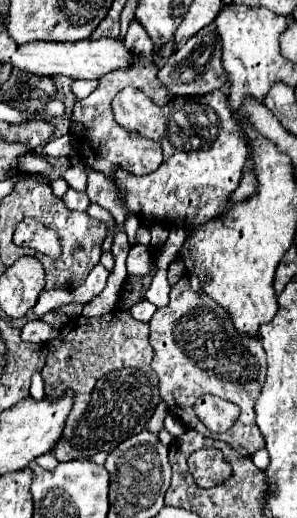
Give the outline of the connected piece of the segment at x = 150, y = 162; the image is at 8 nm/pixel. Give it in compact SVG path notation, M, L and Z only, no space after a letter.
M136 19L128 27L128 33L124 37L124 45L126 45L126 49L130 49L130 53L134 53L138 57L138 61L134 61L134 65L128 65L126 69L116 69L116 71L106 73L106 77L100 79L100 85L94 89L94 93L90 93L86 99L80 99L74 105L74 109L72 109L70 117L68 117L70 127L82 127L84 129L84 133L80 133L76 137L82 143L80 145L80 157L84 159L84 163L90 169L104 173L108 179L114 177L116 169L124 169L124 171L128 171L132 175L148 175L148 173L156 171L158 165L162 163L162 149L160 149L160 145L156 141L146 139L140 133L122 129L114 121L112 105L110 105L114 95L130 85L130 87L136 87L136 89L144 91L156 105L166 105L174 97L156 77L158 67L152 65L154 45L152 45L150 37L146 35L146 31L142 29L142 25Z

